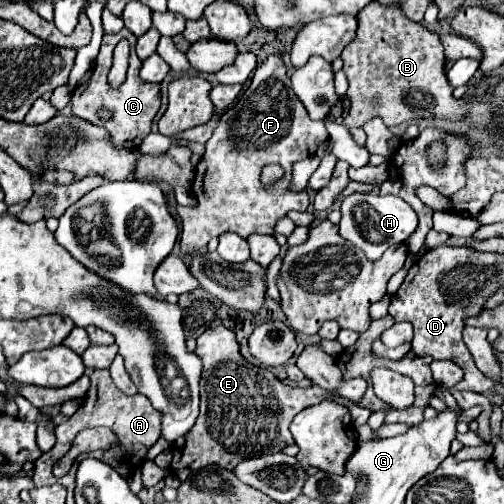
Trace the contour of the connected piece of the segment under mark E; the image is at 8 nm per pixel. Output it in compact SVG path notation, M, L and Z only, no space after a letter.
M224 326L208 328L196 340L194 352L204 362L200 382L200 416L194 428L170 446L170 470L180 482L188 478L190 470L198 470L208 464L234 470L246 458L282 452L284 446L294 444L288 430L292 418L308 404L318 404L330 398L328 392L316 384L306 388L282 384L270 370L250 364L240 354L234 332Z

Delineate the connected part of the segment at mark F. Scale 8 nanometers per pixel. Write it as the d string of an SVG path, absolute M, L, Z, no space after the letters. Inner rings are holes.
M270 56L266 62L262 62L256 68L250 86L244 90L244 94L238 98L238 102L220 116L212 138L206 142L206 152L204 152L200 164L196 166L196 176L192 182L192 194L198 200L198 204L196 206L176 206L178 220L180 220L180 252L192 256L192 254L204 250L213 237L224 232L236 232L242 238L248 238L248 234L254 234L254 232L274 234L276 222L280 218L284 218L290 210L304 212L310 204L308 196L304 192L302 194L288 192L292 164L316 154L318 146L328 140L326 124L336 122L342 116L342 110L344 110L344 104L342 104L342 100L338 100L330 108L330 112L324 120L314 122L306 114L306 108L302 106L302 102L292 92L290 78L286 74L286 66L284 66L282 58ZM246 138L252 138L252 144L246 144ZM266 164L278 164L284 168L284 176L270 186L264 186L260 182L260 174Z

